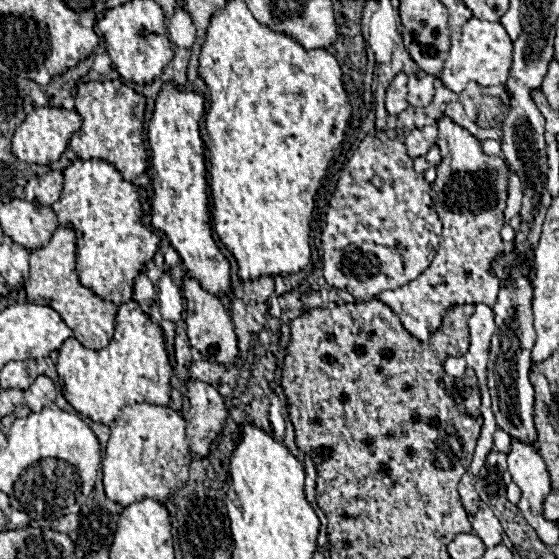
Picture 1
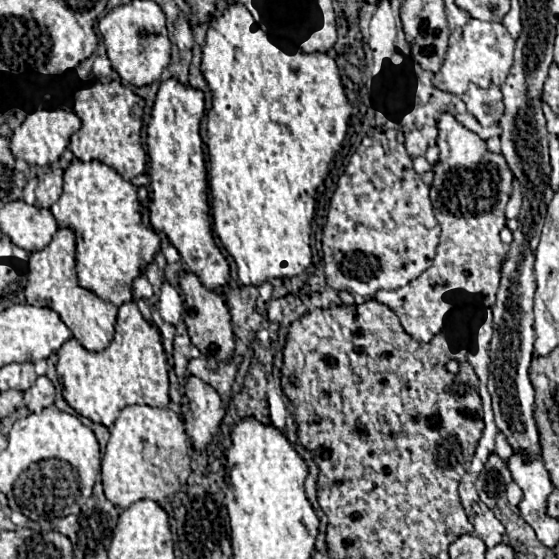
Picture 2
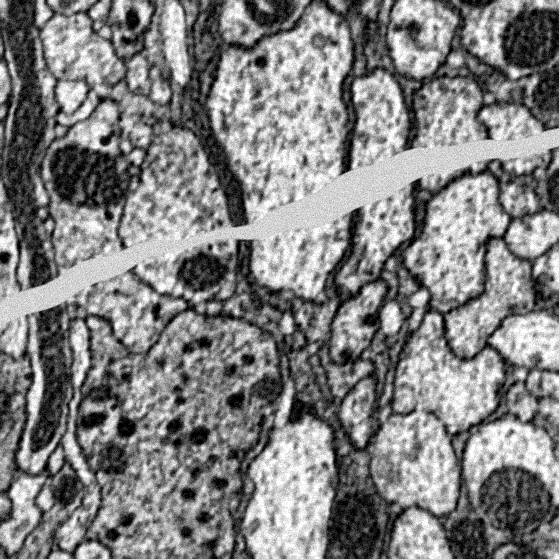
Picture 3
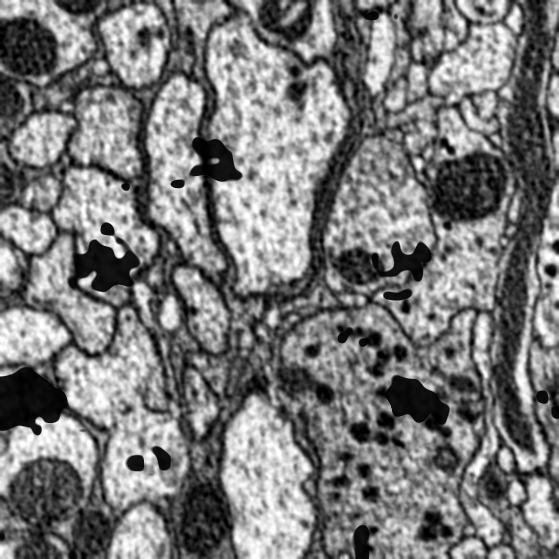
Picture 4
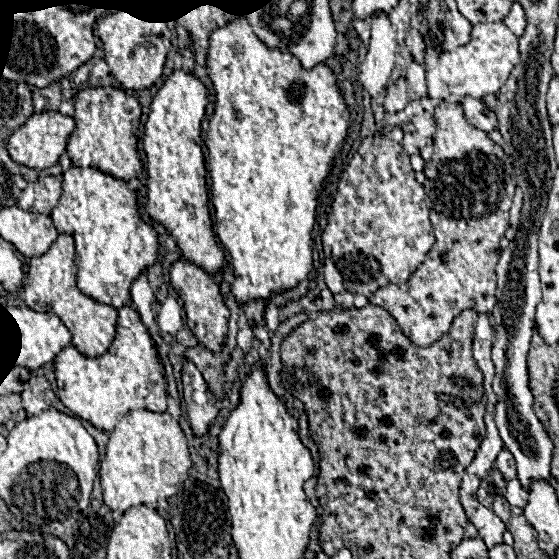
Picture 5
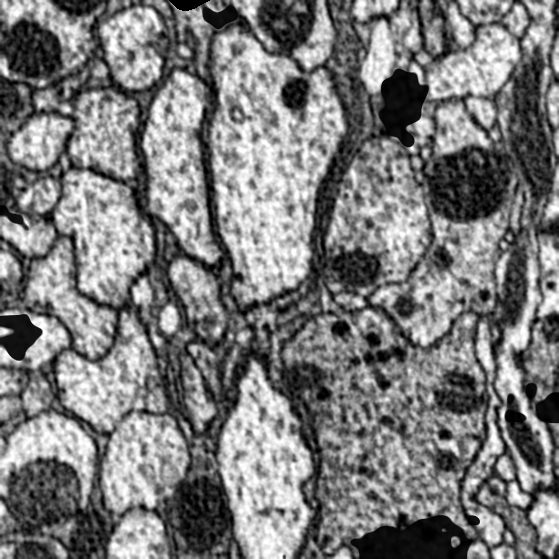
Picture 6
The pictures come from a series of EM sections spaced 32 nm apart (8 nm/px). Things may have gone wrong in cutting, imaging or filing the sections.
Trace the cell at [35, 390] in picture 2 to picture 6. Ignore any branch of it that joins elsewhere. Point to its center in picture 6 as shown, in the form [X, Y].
[37, 398]

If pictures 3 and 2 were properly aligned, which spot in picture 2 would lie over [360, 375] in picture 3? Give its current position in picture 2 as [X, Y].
[199, 370]

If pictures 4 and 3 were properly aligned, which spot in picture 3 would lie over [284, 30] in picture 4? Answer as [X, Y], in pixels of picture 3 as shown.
[271, 21]

